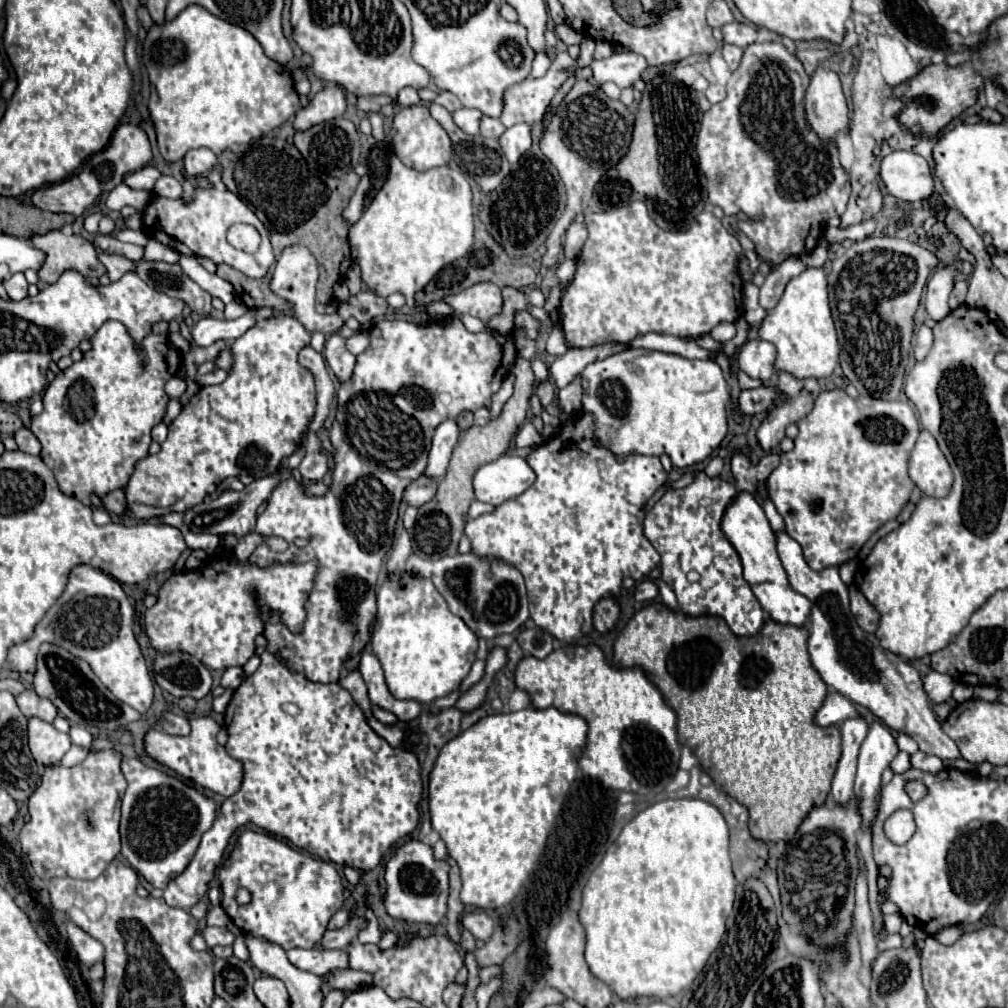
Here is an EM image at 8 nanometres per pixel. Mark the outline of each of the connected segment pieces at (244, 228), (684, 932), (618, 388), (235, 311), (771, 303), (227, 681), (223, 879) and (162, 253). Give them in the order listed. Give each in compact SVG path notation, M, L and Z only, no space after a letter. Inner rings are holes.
M235 224L233 230L229 230L229 240L233 242L235 248L245 250L245 252L255 252L261 242L259 232L247 224Z
M689 798L689 800L663 800L657 802L643 812L639 812L619 834L613 846L607 848L605 858L601 864L593 870L587 886L583 888L583 904L579 910L579 922L585 928L587 946L585 946L585 962L591 970L591 974L599 980L603 980L621 1000L629 1000L633 996L655 996L655 998L669 998L677 996L685 988L691 986L691 982L697 978L697 974L703 970L713 950L719 946L723 934L725 934L725 920L729 912L733 910L735 900L735 876L731 870L731 858L729 858L729 828L721 816L721 812L711 806L709 802Z
M629 348L589 364L581 374L581 386L583 412L591 412L595 418L595 438L609 448L617 460L625 460L629 454L667 454L673 468L691 468L703 462L727 434L729 390L719 364L713 360L687 360L665 352L647 352L635 358L635 350Z
M235 300L235 302L231 302L231 304L225 306L225 318L227 318L227 320L235 320L235 318L239 318L239 316L245 314L245 312L247 312L247 306L241 304L239 300Z
M805 256L799 258L789 258L785 260L777 270L773 270L767 278L765 284L761 286L761 294L759 294L759 304L761 308L765 308L767 312L771 308L775 308L775 304L781 300L783 296L783 288L787 286L787 282L797 276L799 272L803 272L803 268L807 268L805 264Z
M235 666L235 668L227 668L225 672L223 672L223 678L221 678L221 686L223 688L239 688L239 684L243 682L245 678L243 678L243 670L239 668L239 666Z
M243 832L237 839L237 844L229 858L223 862L219 870L219 882L221 882L221 906L227 912L227 916L233 920L233 924L243 930L245 934L259 936L261 940L279 944L283 950L291 948L313 948L323 938L323 932L327 928L329 918L343 908L345 896L343 896L343 884L341 876L337 874L335 866L331 862L325 862L321 858L313 858L309 854L303 854L295 848L291 848L287 842L277 839L266 832ZM239 888L245 888L251 892L249 904L235 904L235 892Z
M149 240L149 244L145 246L145 260L177 262L179 260L179 252L175 252L173 248L167 248L163 244L159 244L157 240Z

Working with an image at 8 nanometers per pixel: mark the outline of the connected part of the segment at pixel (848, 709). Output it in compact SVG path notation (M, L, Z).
M829 692L823 700L823 706L815 714L815 724L823 726L823 728L839 726L839 722L845 722L849 718L857 718L857 716L859 714L855 710L855 704L849 698L841 696L837 692Z

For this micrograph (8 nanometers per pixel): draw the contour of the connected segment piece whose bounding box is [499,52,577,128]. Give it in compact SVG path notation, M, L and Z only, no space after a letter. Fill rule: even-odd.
M559 52L557 58L553 60L549 72L543 78L537 80L523 80L519 84L513 84L507 88L503 94L503 114L501 122L509 128L513 124L525 122L525 124L535 124L543 120L543 114L559 90L559 86L577 70L573 70L575 60L567 52Z

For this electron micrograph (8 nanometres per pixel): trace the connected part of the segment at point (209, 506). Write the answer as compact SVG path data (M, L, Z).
M283 464L279 466L277 472L273 472L271 476L263 476L253 480L249 486L245 486L241 492L235 490L227 490L223 492L219 498L209 500L209 502L201 502L193 508L189 508L185 512L185 524L191 524L193 532L203 532L203 534L215 534L215 536L225 536L225 534L233 534L237 538L253 532L255 528L255 518L257 518L257 508L269 498L269 494L273 492L273 488L281 482L283 478Z

